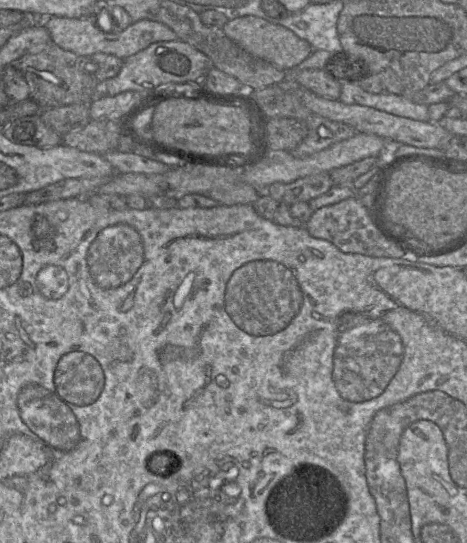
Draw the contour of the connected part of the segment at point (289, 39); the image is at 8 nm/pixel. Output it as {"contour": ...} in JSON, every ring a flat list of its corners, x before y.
{"contour":[[244,16,229,20,223,27,226,36,250,55,265,60,283,71,293,71,314,51,305,40,291,30,257,16]]}

